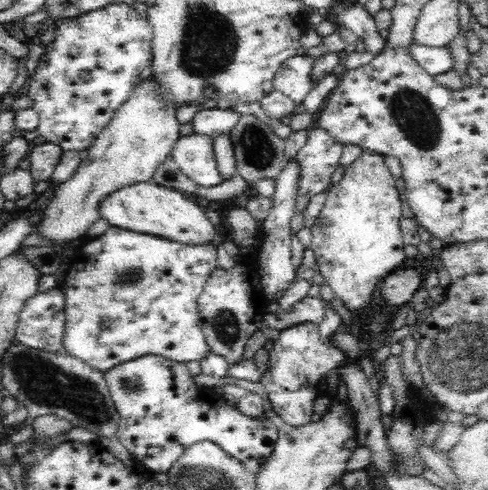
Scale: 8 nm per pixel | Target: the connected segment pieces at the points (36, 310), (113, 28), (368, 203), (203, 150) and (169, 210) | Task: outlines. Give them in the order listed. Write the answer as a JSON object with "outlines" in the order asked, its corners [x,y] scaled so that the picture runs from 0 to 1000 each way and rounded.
{"outlines":[[[[113,584],[57,608],[41,635],[31,692],[102,720],[129,720],[133,600]]],[[[248,2],[168,33],[119,39],[115,49],[113,76],[92,94],[49,186],[68,204],[66,220],[80,241],[76,265],[94,288],[127,298],[131,308],[174,308],[223,251],[238,222],[258,208],[291,143],[307,135],[314,53],[301,35],[287,35],[270,12]]],[[[744,308],[725,331],[707,341],[701,365],[668,392],[664,424],[637,465],[641,486],[633,506],[643,514],[656,561],[701,612],[703,624],[734,645],[750,641],[750,629],[762,629],[770,620],[770,596],[779,580],[785,580],[803,555],[838,537],[828,514],[830,496],[820,459],[826,445],[826,414],[820,402],[811,365],[787,333],[787,316]]],[[[402,269],[369,276],[350,306],[350,320],[365,343],[402,376],[443,380],[457,367],[447,349],[436,298],[436,284],[422,276]]],[[[309,369],[266,376],[217,400],[205,416],[203,441],[217,447],[225,461],[260,465],[270,473],[324,482],[381,500],[436,500],[453,471],[426,449],[426,441],[395,402]]]]}

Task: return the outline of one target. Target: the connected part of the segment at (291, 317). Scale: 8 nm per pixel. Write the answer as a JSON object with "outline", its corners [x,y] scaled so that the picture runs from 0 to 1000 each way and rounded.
{"outline":[[[627,604],[607,616],[596,631],[596,637],[576,647],[568,647],[559,639],[543,641],[537,649],[537,661],[576,676],[598,669],[598,665],[611,665],[611,661],[627,661],[627,657],[641,657],[652,663],[664,649],[664,618],[652,606]]]}

